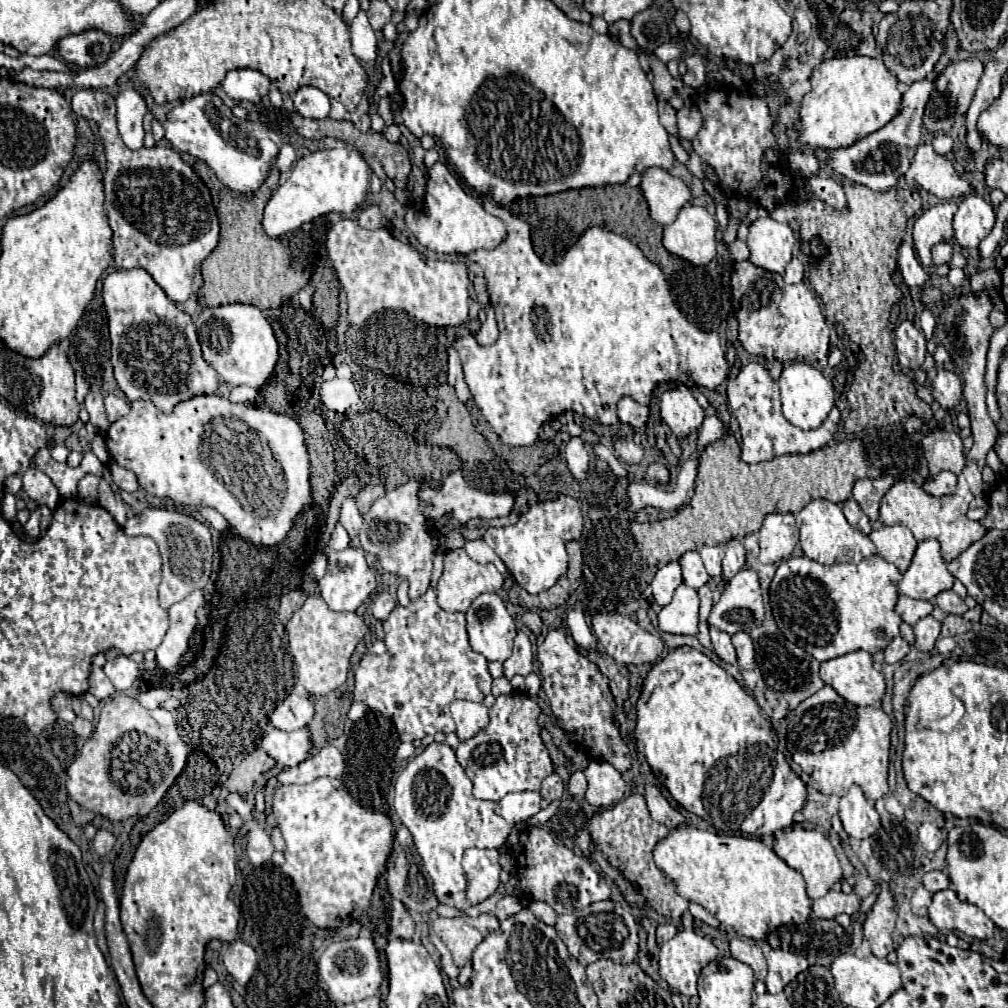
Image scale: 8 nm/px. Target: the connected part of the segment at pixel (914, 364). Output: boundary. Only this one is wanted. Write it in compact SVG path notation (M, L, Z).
M911 321L901 322L895 329L898 360L904 368L918 370L926 358L926 338Z

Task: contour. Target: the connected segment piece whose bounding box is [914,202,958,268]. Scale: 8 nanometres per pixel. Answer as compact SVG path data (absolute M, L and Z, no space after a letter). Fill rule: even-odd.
M942 202L934 208L926 210L914 224L914 248L922 266L934 266L932 248L940 242L948 242L954 238L952 218L958 210L956 202Z

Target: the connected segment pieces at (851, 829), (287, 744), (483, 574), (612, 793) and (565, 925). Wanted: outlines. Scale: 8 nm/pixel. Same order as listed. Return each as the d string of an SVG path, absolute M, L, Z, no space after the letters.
M852 786L840 798L838 816L844 824L844 830L852 838L868 838L880 828L880 818L874 810L874 802L868 800L858 786Z
M270 728L262 742L260 748L276 760L276 764L288 768L288 766L298 766L302 760L306 760L308 750L310 750L310 732L308 728L296 730L296 732L282 732L276 728Z
M464 548L450 550L444 558L444 572L438 580L438 604L446 612L466 612L470 604L482 594L482 592L498 592L504 584L504 576L496 570L494 564L478 564L474 562Z
M592 760L588 764L588 768L584 770L584 776L588 780L586 800L592 806L598 806L598 808L612 806L626 792L626 782L624 782L622 774L610 762Z
M612 900L596 902L586 908L580 908L578 912L558 916L556 930L568 952L584 966L600 958L610 958L614 962L628 964L634 962L638 956L638 924L630 912L626 912L620 904Z

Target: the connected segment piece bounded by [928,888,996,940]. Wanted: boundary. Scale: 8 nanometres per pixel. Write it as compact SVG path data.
M952 888L940 890L934 894L934 900L928 908L930 922L936 928L958 930L970 938L986 940L994 934L994 922L976 906L962 902Z

